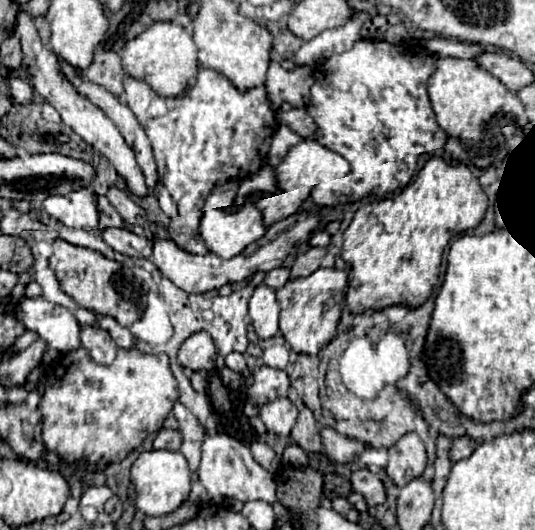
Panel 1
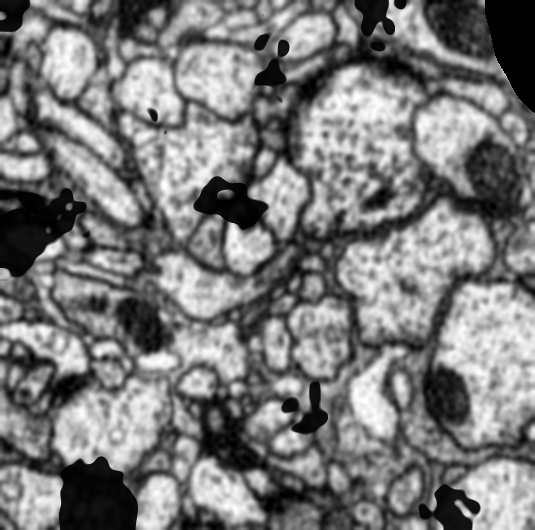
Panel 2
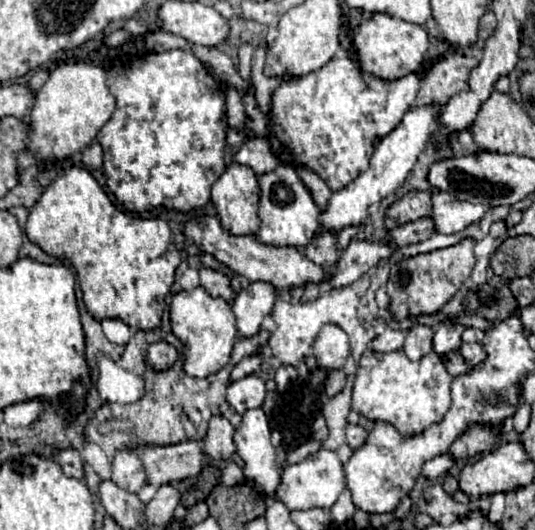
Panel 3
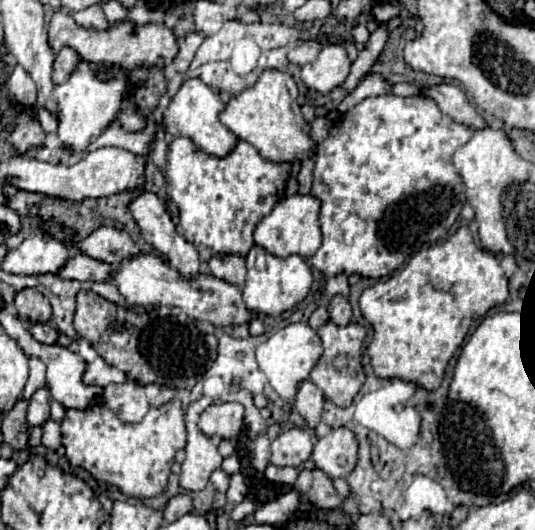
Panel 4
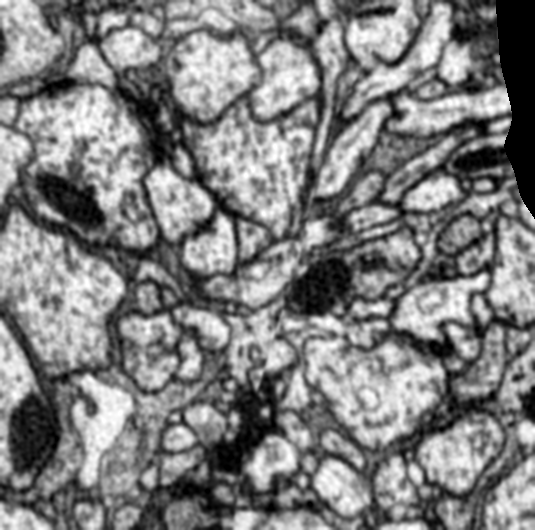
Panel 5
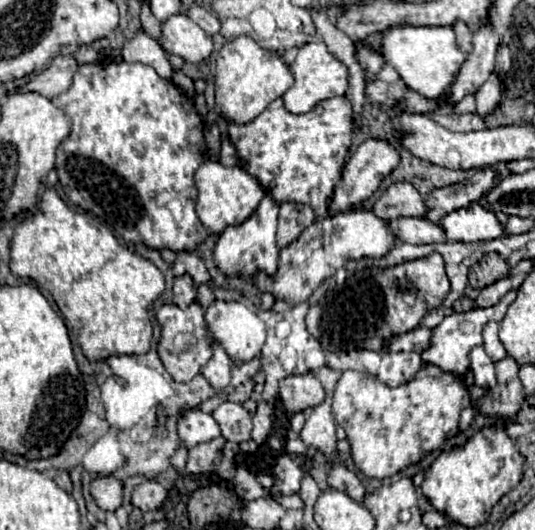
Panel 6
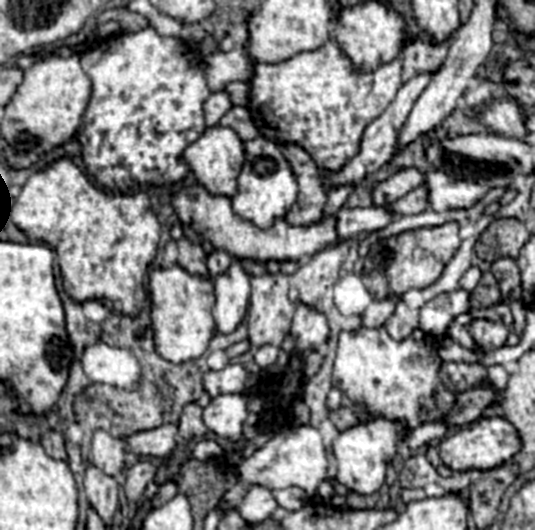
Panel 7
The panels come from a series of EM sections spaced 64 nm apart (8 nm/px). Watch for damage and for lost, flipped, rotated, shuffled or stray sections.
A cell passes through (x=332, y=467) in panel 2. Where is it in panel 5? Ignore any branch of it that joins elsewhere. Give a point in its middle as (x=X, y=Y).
(x=149, y=479)

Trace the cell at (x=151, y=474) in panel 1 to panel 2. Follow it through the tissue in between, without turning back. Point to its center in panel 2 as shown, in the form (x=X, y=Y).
(x=157, y=504)

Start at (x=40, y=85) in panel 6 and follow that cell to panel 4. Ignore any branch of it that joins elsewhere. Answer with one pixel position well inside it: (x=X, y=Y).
(x=448, y=97)

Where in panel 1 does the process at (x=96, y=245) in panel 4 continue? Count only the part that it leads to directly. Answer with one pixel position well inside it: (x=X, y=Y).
(x=127, y=211)

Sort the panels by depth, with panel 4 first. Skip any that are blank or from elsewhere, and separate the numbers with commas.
4, 6, 5, 2, 1, 7, 3

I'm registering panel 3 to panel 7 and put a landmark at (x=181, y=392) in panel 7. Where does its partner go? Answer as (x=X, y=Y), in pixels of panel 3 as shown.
(x=208, y=408)

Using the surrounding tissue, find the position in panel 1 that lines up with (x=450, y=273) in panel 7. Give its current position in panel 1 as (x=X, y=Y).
(x=56, y=285)

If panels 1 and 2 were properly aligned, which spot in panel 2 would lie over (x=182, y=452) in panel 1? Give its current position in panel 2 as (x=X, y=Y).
(x=173, y=469)

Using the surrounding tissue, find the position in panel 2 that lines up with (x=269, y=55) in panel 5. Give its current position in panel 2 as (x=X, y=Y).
(x=164, y=75)

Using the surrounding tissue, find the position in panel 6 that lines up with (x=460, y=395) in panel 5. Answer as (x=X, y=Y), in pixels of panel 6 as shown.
(x=475, y=421)

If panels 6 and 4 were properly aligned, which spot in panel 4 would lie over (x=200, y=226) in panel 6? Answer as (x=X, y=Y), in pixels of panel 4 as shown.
(x=323, y=250)

